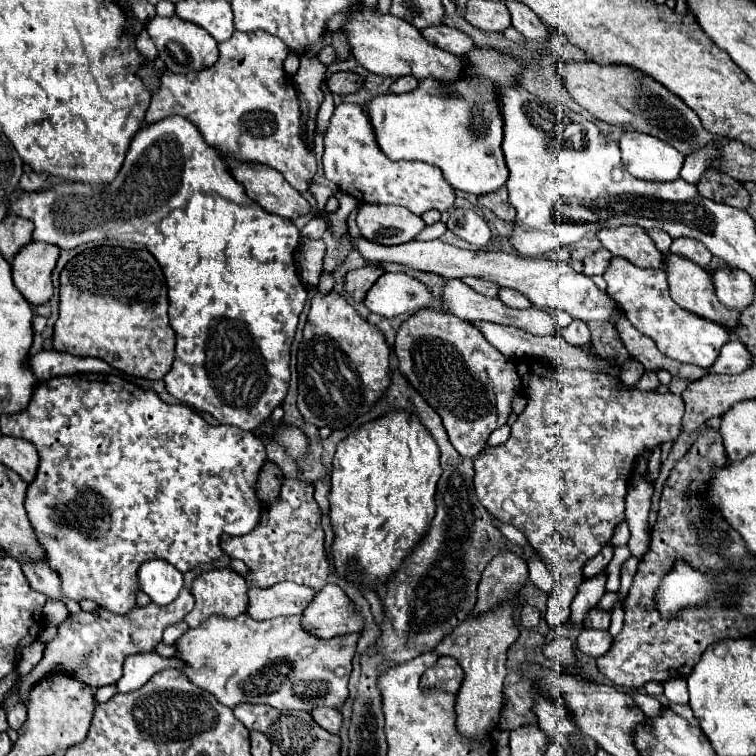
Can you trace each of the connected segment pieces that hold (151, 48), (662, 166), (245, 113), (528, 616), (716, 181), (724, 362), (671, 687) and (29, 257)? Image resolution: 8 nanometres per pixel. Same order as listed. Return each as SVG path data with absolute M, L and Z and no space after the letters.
M143 27L140 34L136 37L135 46L139 53L144 54L145 58L151 61L155 60L158 56L158 50L145 27Z
M637 131L621 135L621 159L625 169L645 181L673 181L683 167L683 155L669 143Z
M235 31L231 39L219 43L219 61L215 67L177 75L171 71L163 71L159 75L159 85L153 89L153 99L145 115L145 123L155 123L159 119L165 119L169 115L181 115L189 119L203 135L203 139L223 153L229 159L251 163L251 165L265 165L275 171L279 171L291 187L295 187L299 193L305 193L309 189L311 179L317 173L317 159L315 151L305 147L303 143L303 129L301 129L301 107L299 97L293 87L293 81L287 79L283 71L283 61L289 55L289 47L263 31L255 33L241 33Z
M523 607L521 613L519 613L519 619L521 619L521 625L527 627L527 629L533 629L539 625L539 619L541 619L541 613L535 609L535 607Z
M707 169L701 175L697 189L703 197L707 197L715 203L727 203L727 205L739 207L743 211L747 211L751 205L751 195L743 187L743 183L737 179L731 179L729 175L721 173L717 169Z
M731 339L727 343L727 347L721 349L717 361L713 363L713 367L709 369L711 373L741 373L747 367L751 367L753 363L753 355L747 351L747 347L743 347L743 343L739 339Z
M669 679L663 683L665 687L665 697L671 703L689 703L689 693L687 693L687 681L685 679Z
M31 241L27 247L23 247L23 251L19 251L19 255L15 255L11 263L13 283L33 307L45 305L53 295L51 271L57 257L59 247Z

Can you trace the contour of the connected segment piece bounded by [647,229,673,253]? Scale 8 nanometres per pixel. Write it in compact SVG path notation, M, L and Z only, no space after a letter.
M649 229L647 231L649 233L649 237L653 239L653 243L663 251L663 253L667 253L669 251L669 247L671 247L671 237L665 233L665 231L661 231L661 229Z

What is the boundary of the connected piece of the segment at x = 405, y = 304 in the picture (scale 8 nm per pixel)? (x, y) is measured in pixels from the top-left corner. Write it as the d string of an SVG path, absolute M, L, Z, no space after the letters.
M383 273L365 297L365 307L383 317L397 317L407 311L435 307L443 309L441 297L431 297L423 283L403 273Z

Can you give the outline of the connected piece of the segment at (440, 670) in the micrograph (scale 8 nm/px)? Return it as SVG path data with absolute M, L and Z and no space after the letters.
M439 657L437 663L425 671L421 679L423 689L443 689L447 693L457 693L463 681L463 671L455 659Z

